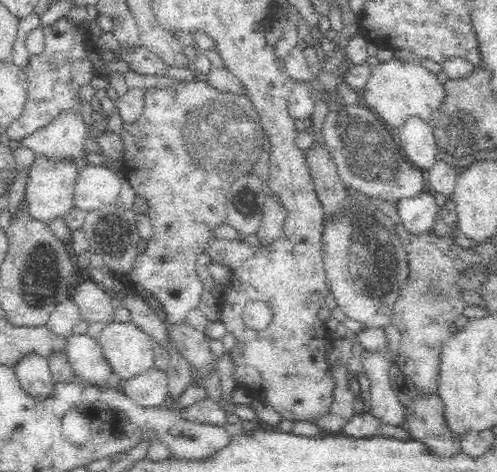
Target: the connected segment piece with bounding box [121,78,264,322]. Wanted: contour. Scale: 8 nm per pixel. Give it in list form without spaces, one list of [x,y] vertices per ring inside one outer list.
[[[198,78],[193,80],[182,80],[177,79],[177,82],[172,82],[168,86],[150,86],[147,89],[147,94],[145,97],[146,107],[140,122],[136,126],[124,126],[123,134],[121,135],[122,141],[124,142],[125,154],[122,169],[132,187],[136,189],[137,194],[142,194],[146,199],[148,199],[149,209],[147,213],[151,218],[152,234],[148,238],[148,246],[144,248],[144,252],[137,254],[137,257],[133,260],[133,266],[130,270],[131,278],[136,284],[139,284],[139,290],[144,289],[151,292],[154,298],[157,298],[166,313],[167,322],[170,321],[181,321],[186,319],[185,316],[187,312],[196,306],[200,302],[200,296],[204,291],[203,283],[196,274],[196,264],[198,253],[202,253],[203,249],[206,248],[208,240],[214,235],[214,230],[218,228],[221,224],[224,224],[228,220],[228,211],[226,210],[225,198],[232,182],[239,175],[245,175],[250,172],[255,164],[258,162],[261,153],[264,151],[261,139],[262,130],[259,127],[257,120],[257,109],[250,101],[248,96],[241,91],[241,95],[235,95],[231,93],[220,92],[210,86],[206,82],[202,82]]]

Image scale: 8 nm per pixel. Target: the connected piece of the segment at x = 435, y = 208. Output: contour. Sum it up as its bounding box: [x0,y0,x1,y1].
[397,189,441,234]

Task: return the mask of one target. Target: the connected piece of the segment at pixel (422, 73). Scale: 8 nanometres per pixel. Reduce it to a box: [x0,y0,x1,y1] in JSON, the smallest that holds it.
[360,56,447,130]

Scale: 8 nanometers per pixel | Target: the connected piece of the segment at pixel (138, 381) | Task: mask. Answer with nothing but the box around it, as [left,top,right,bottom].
[124,366,168,407]

